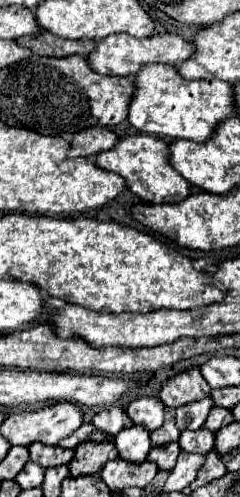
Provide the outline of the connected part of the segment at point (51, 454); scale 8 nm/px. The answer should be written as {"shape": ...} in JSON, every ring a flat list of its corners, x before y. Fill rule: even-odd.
{"shape":[[32,443,28,447,30,459,38,461,44,469,48,467,58,467,58,465,68,465,74,457,72,449,60,449,60,447,50,447,44,443]]}

